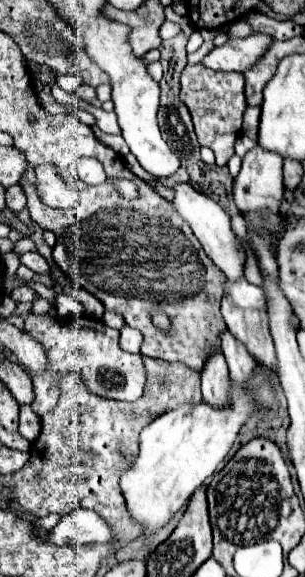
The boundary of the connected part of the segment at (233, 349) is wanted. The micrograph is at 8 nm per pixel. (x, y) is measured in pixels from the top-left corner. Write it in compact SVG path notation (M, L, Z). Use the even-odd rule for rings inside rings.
M229 330L221 332L221 348L227 358L233 382L237 382L237 384L245 382L249 378L249 372L253 370L253 360L249 356L247 348L235 336L231 336Z

